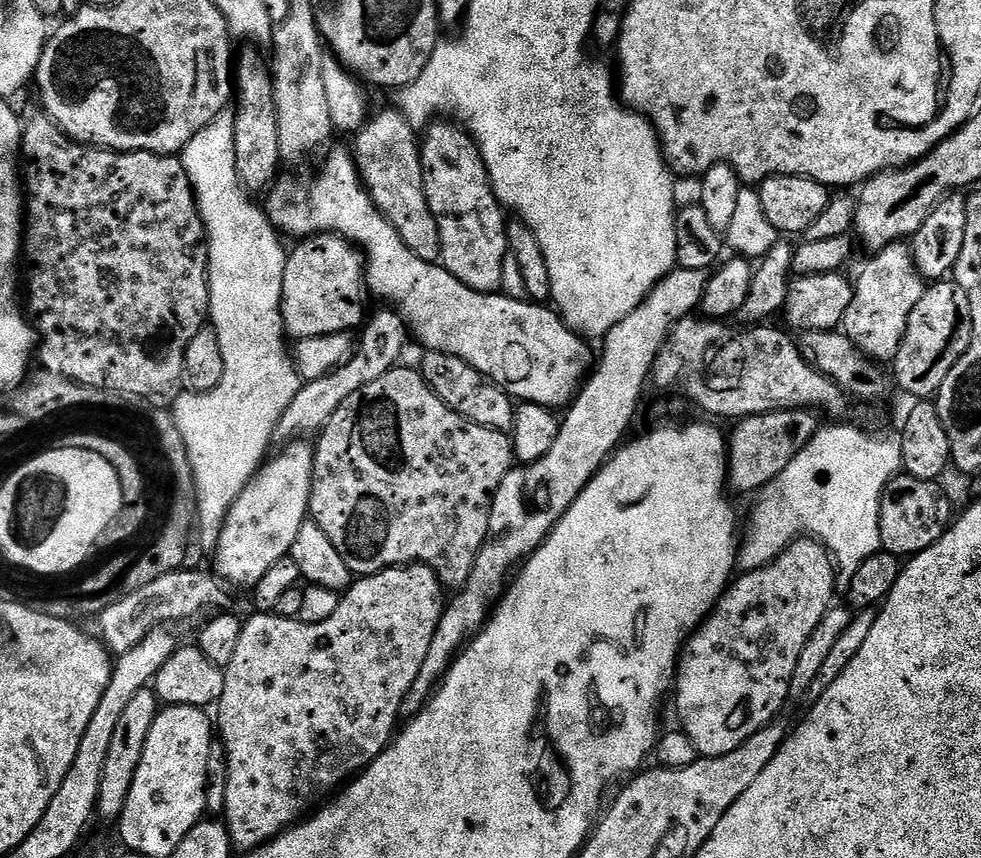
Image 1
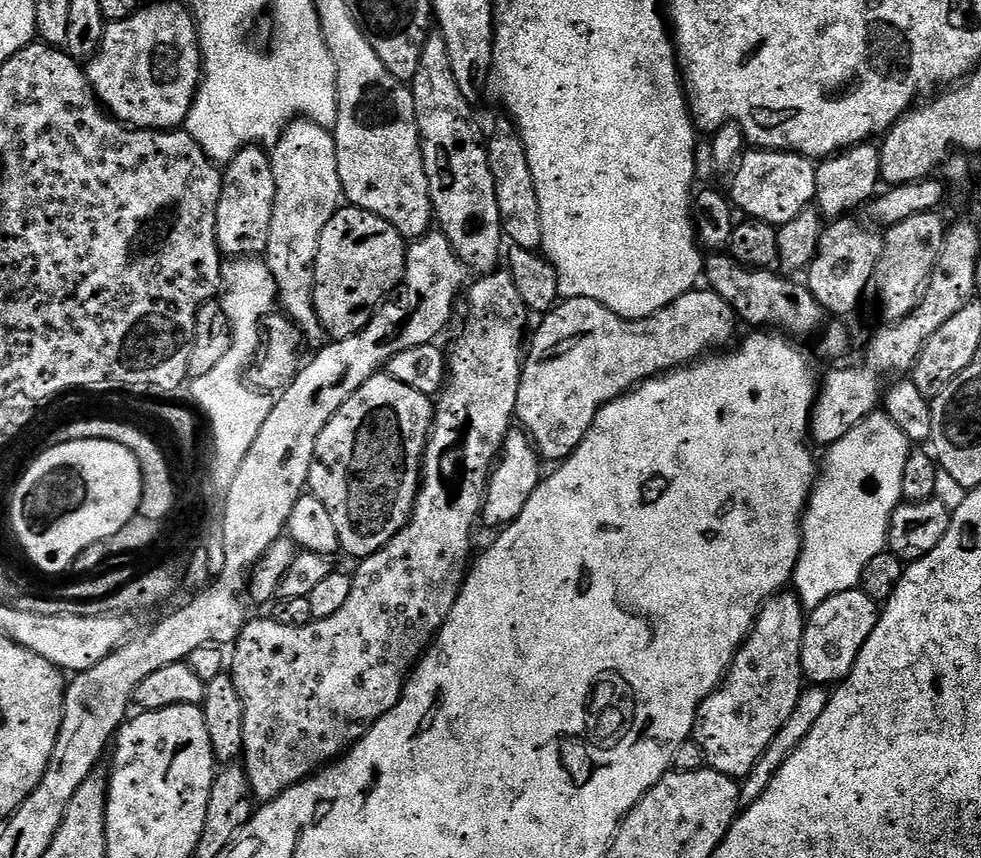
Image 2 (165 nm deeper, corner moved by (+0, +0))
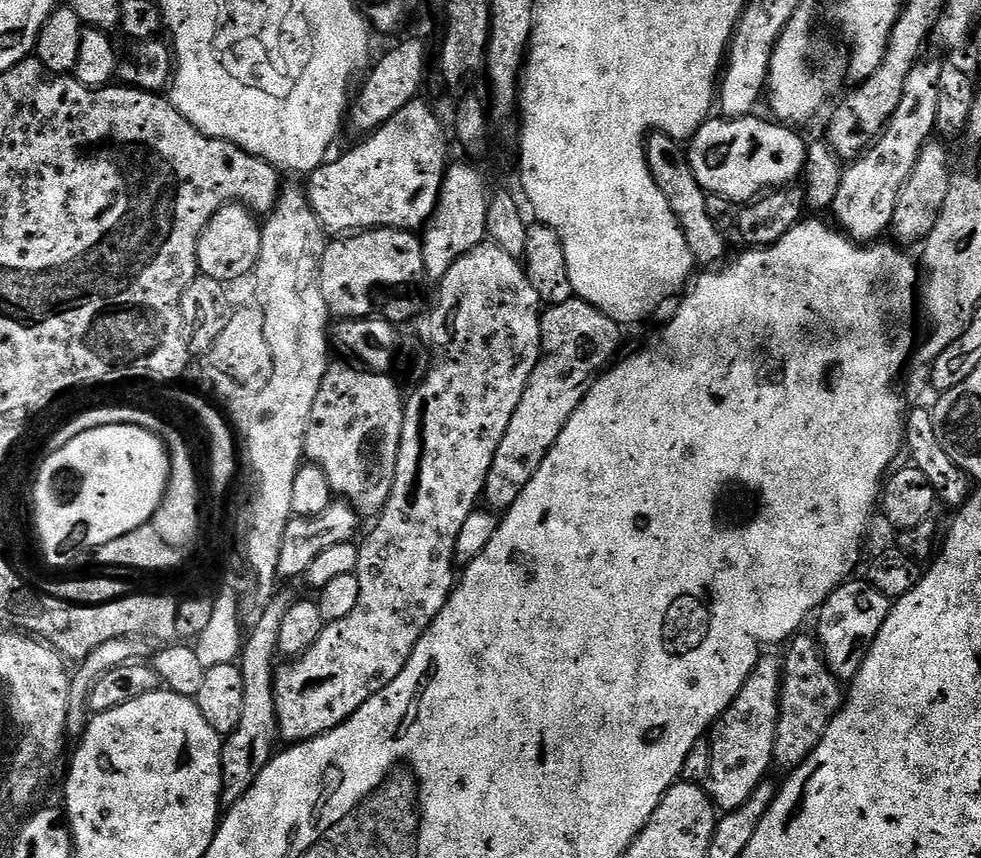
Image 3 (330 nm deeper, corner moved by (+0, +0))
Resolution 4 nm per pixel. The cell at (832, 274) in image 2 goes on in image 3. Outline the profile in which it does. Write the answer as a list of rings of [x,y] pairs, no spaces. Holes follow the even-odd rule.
[[[921,59],[913,64],[910,70],[910,78],[906,78],[906,86],[902,86],[902,98],[898,102],[898,108],[890,118],[890,122],[884,127],[884,131],[864,149],[862,155],[851,161],[844,168],[842,174],[842,186],[838,186],[838,198],[834,198],[830,212],[836,215],[835,223],[842,229],[844,235],[857,242],[876,242],[880,236],[889,231],[894,218],[894,206],[898,206],[898,194],[910,178],[910,170],[918,162],[918,154],[922,146],[933,139],[936,131],[936,119],[938,118],[938,78],[940,77],[941,61]]]

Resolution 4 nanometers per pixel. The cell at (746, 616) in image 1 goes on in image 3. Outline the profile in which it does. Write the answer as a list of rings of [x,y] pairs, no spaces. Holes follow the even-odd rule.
[[[761,655],[756,669],[746,678],[746,686],[734,698],[734,702],[710,729],[712,741],[712,761],[710,762],[710,783],[707,785],[708,795],[712,797],[712,803],[721,813],[738,810],[750,794],[769,775],[768,767],[774,764],[774,746],[776,745],[776,731],[780,718],[780,685],[784,682],[784,665],[781,657]]]

